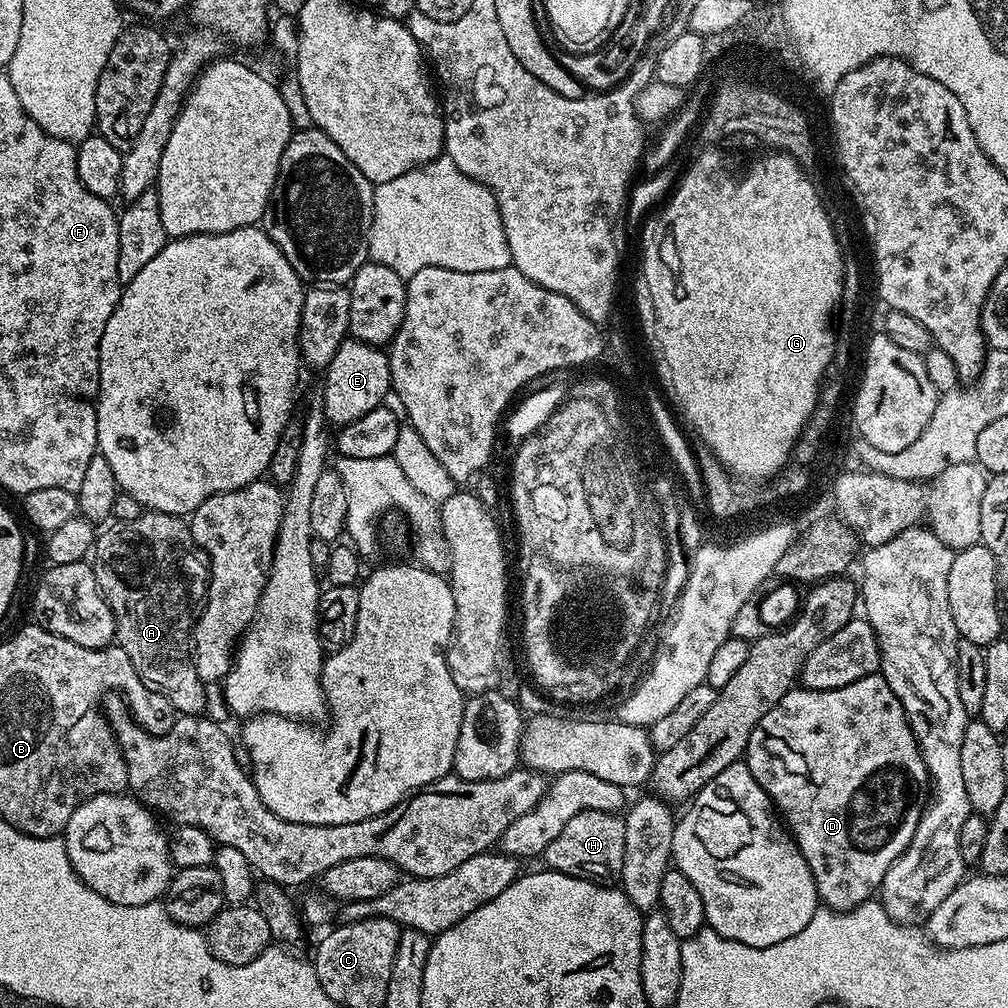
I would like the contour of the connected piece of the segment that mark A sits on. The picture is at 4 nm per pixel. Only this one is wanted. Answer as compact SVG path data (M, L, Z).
M145 510L138 518L112 522L108 526L105 532L101 531L97 535L94 545L96 560L91 561L91 566L101 594L112 607L118 646L126 650L138 678L147 688L167 698L177 713L199 716L209 707L210 698L204 680L198 678L194 659L194 633L196 621L208 599L210 569L200 547L194 542L189 521L165 512Z

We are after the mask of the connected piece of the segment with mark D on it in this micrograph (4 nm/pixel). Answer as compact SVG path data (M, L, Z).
M883 675L863 676L858 682L850 682L850 686L842 686L838 690L810 690L803 686L797 686L786 693L782 702L754 726L754 730L748 739L746 763L750 774L766 790L773 805L778 809L783 823L796 841L802 858L806 858L806 866L810 866L810 874L814 874L816 889L820 895L820 904L826 908L832 908L835 912L848 912L851 908L857 908L859 904L873 899L874 893L879 889L880 883L886 878L886 870L894 866L894 862L904 853L906 846L914 838L914 830L918 826L920 816L926 807L926 793L930 788L930 777L926 770L926 762L920 753L920 744L914 738L912 727L904 713L902 702L890 690Z

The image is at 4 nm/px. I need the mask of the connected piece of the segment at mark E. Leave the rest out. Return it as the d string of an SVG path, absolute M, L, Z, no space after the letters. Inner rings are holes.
M347 338L338 346L324 376L324 419L329 425L347 426L381 407L390 396L392 375L388 353L383 347Z

